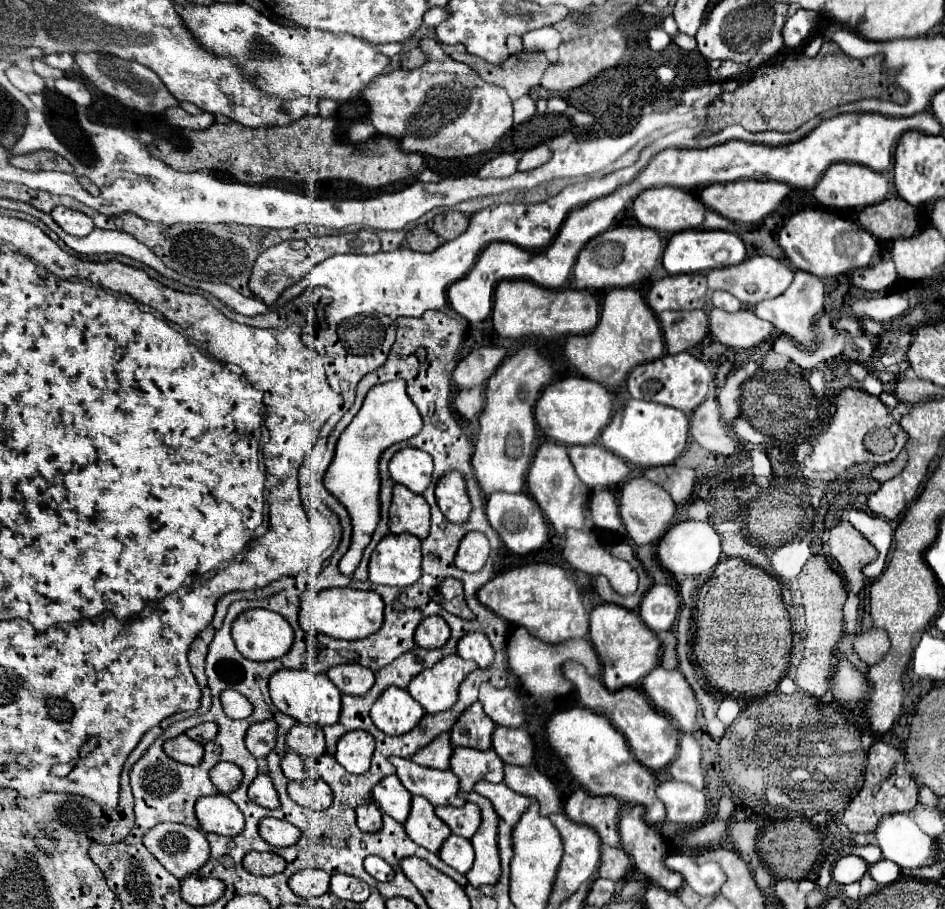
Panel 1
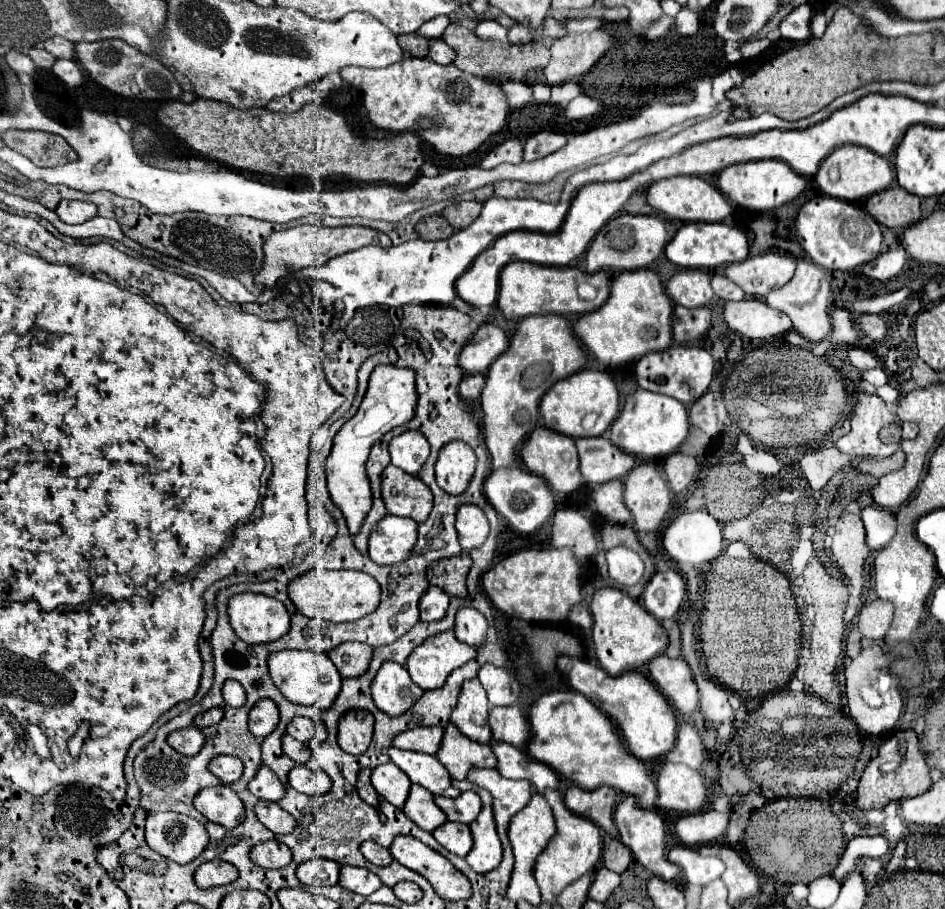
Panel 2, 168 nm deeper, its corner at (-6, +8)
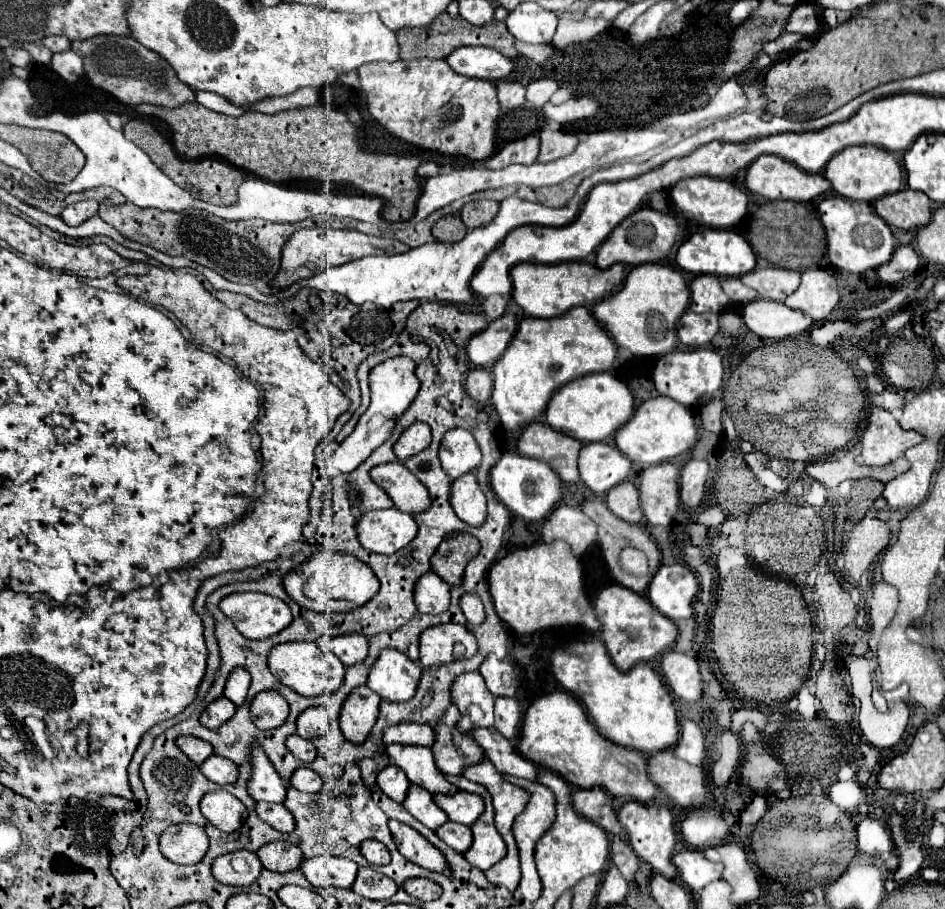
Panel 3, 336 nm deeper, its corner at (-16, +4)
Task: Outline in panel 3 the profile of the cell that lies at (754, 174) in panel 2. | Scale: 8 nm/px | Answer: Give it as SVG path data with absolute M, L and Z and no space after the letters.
M760 156L756 158L756 162L748 168L746 174L746 190L754 196L760 196L764 200L794 200L794 202L808 202L816 196L820 196L822 192L826 192L830 188L828 180L824 178L824 174L810 174L804 172L800 168L796 168L796 164L788 164L788 160L780 160L780 156Z

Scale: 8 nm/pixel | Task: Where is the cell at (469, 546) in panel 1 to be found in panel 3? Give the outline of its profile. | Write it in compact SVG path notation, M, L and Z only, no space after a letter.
M468 472L460 480L452 480L450 504L458 518L470 526L480 526L486 518L486 496L476 484L476 474Z

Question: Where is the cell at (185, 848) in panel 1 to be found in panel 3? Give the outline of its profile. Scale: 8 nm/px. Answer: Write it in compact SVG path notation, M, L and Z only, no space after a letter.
M174 824L160 836L160 852L176 864L198 864L208 850L208 836L196 824Z

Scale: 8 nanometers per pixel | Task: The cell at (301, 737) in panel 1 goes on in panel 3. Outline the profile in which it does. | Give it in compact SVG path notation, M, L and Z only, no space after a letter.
M312 706L312 708L306 708L298 720L298 734L302 738L316 738L316 736L322 736L326 730L328 730L328 716L326 716L326 710L320 708L320 706Z

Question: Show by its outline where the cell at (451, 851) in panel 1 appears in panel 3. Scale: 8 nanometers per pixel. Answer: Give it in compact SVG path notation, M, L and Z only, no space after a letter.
M446 822L442 824L440 828L434 830L436 836L440 840L444 840L450 848L454 848L456 852L466 852L468 846L472 844L472 832L470 832L470 826L464 826L464 824L456 824L456 822Z

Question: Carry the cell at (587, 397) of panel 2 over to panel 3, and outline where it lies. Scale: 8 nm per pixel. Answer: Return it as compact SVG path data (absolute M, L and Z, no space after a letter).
M600 372L564 384L564 388L560 388L560 392L556 392L556 396L552 396L552 400L548 402L546 422L554 430L560 430L580 442L602 442L620 426L624 426L630 420L632 412L634 398L628 386L612 374Z

